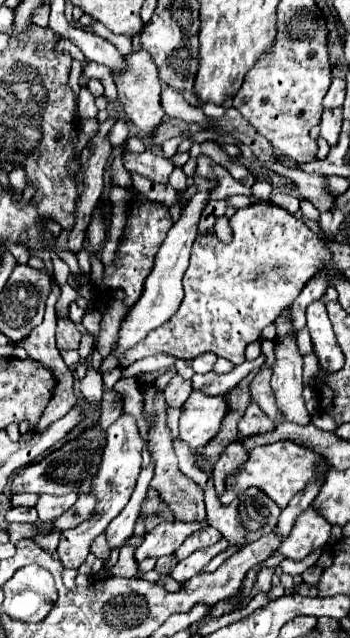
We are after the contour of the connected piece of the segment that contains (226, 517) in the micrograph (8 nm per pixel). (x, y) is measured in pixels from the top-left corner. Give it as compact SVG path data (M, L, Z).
M167 407L167 423L169 428L171 429L171 437L173 437L173 449L175 453L177 453L177 457L179 457L179 469L187 475L187 477L191 477L201 489L203 489L203 493L205 493L205 505L207 505L207 517L209 517L209 525L213 525L213 527L217 527L219 531L221 531L221 535L229 541L229 545L231 547L245 547L247 543L253 543L253 541L257 541L259 537L263 537L265 533L269 533L269 527L267 525L277 525L277 519L279 519L279 513L281 513L281 509L265 495L265 493L261 493L259 489L247 489L245 493L241 493L231 505L221 505L219 503L219 499L215 499L217 497L217 493L215 493L215 487L213 487L213 481L211 481L211 477L207 477L207 473L203 473L201 469L197 469L197 465L195 465L195 461L193 461L193 457L195 457L195 451L193 449L189 449L181 439L178 438L178 420L180 417L180 409Z

